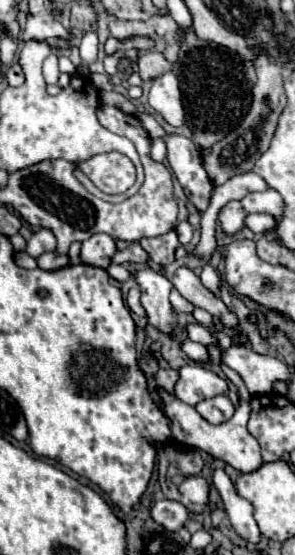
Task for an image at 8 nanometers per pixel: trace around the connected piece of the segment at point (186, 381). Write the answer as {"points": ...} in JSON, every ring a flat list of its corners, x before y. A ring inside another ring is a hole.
{"points":[[188,364,180,368,180,380,176,384,176,398,180,398,184,404,196,406,196,402,202,402,204,398,214,398,226,392,228,392,226,382,212,370,200,364]]}

